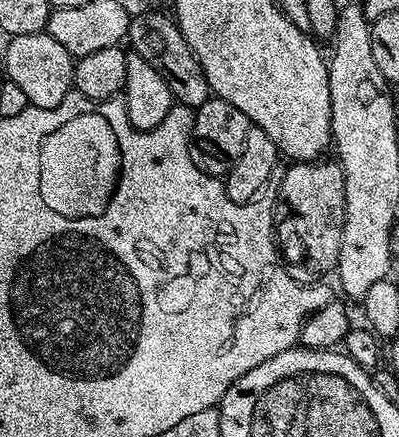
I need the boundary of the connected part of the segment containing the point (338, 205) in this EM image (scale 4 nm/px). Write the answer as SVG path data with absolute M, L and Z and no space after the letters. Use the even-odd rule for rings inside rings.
M337 161L294 162L278 186L274 233L278 253L290 276L314 284L338 265L340 232L344 232L344 172Z

